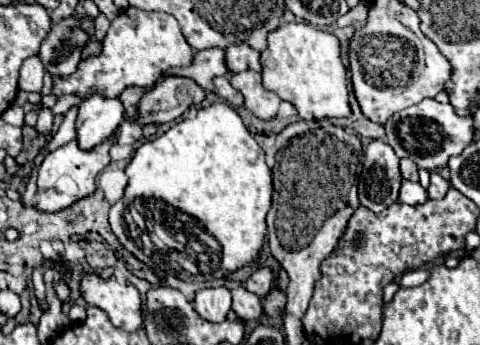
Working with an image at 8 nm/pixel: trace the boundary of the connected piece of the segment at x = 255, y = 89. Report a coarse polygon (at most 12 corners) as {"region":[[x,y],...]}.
{"region":[[260,72],[230,74],[244,106],[258,118],[276,116],[280,98],[262,86]]}

